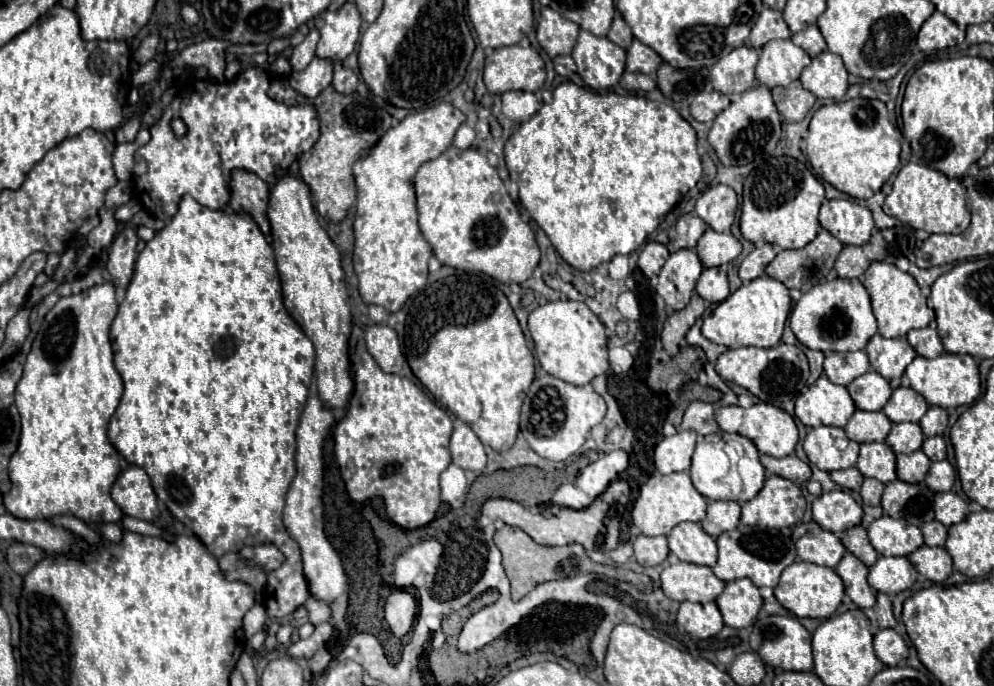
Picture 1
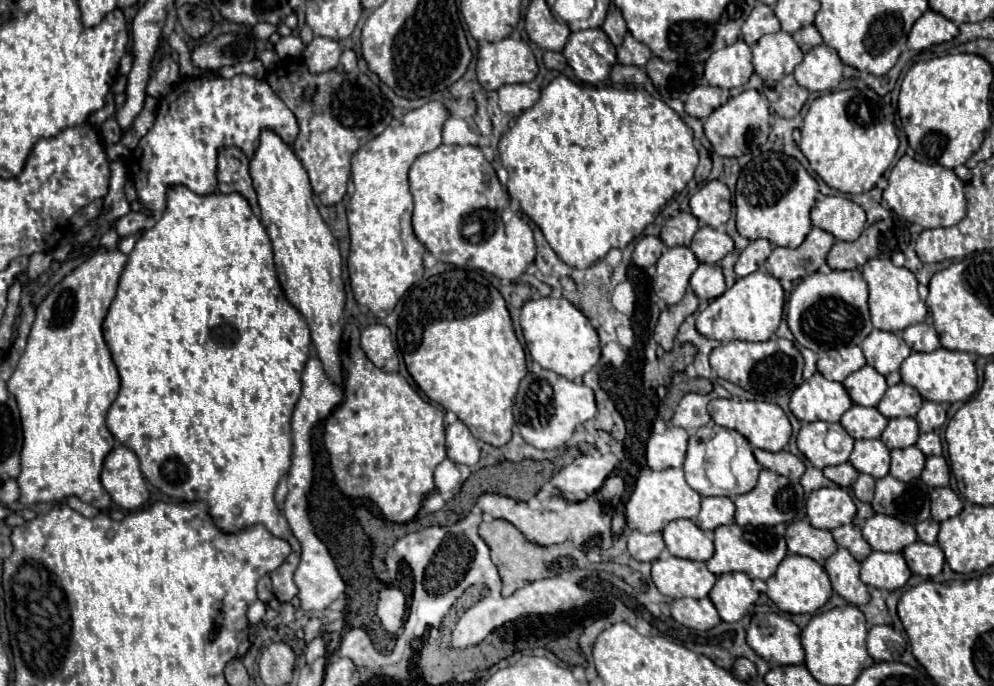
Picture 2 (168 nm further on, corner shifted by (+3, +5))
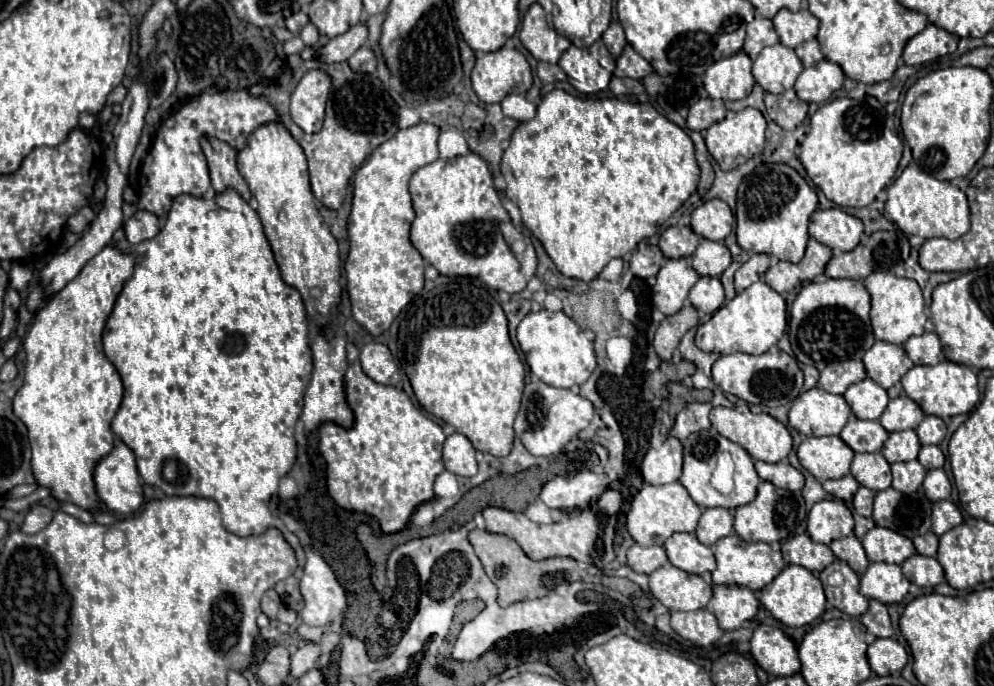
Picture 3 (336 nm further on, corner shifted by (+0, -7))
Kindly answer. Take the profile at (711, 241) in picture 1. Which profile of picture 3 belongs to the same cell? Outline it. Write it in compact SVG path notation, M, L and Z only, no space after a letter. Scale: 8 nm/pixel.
M702 240L692 254L692 266L698 276L720 276L732 262L730 250L722 242Z

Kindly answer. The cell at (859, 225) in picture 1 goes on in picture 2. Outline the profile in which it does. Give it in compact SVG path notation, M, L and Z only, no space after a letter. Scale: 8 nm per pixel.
M821 196L811 208L811 222L837 240L857 240L865 228L865 210L845 196Z

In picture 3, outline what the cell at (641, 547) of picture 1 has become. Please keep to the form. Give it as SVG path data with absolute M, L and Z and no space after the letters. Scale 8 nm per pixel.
M634 544L628 548L628 566L642 574L652 574L656 568L664 566L668 562L668 556L662 546L640 546Z

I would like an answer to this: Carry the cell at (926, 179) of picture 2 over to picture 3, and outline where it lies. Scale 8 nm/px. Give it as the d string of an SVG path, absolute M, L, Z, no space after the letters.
M908 166L888 188L886 214L906 234L920 238L960 238L970 230L970 208L966 194L950 182L926 174L918 166Z

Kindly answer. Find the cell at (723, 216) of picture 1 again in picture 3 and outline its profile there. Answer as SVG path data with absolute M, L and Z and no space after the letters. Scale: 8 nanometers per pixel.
M708 200L692 212L692 230L706 240L724 242L732 232L734 222L732 210L722 200Z

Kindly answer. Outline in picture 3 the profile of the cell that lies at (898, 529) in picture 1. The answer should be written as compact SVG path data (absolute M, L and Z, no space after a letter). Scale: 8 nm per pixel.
M876 526L872 528L864 538L862 546L866 550L866 556L870 562L890 562L890 564L902 564L906 558L910 558L916 550L912 540L906 536Z

